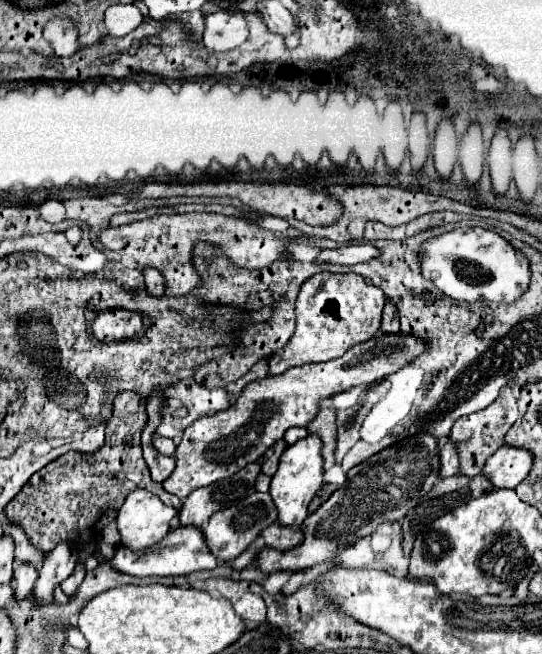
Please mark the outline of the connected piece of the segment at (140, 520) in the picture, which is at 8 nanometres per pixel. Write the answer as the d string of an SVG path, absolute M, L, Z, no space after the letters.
M146 489L132 491L118 511L120 545L130 551L144 551L158 545L170 531L170 519L176 509L162 505L156 495Z

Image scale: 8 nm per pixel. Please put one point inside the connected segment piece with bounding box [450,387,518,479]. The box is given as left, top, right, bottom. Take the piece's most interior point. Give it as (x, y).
(477, 436)

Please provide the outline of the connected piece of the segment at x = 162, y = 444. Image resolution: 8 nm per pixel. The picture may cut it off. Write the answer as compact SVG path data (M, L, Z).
M156 437L152 443L154 443L154 447L156 447L162 455L166 455L166 457L174 457L176 445L174 445L174 441L172 441L172 439L162 439L162 437Z

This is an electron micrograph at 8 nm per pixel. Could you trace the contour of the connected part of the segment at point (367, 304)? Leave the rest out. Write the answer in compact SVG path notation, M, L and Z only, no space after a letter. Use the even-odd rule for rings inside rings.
M316 273L300 289L296 301L296 333L280 351L268 359L268 373L280 375L290 367L306 363L322 363L342 357L350 347L370 339L380 329L384 293L368 285L360 275L336 275Z

